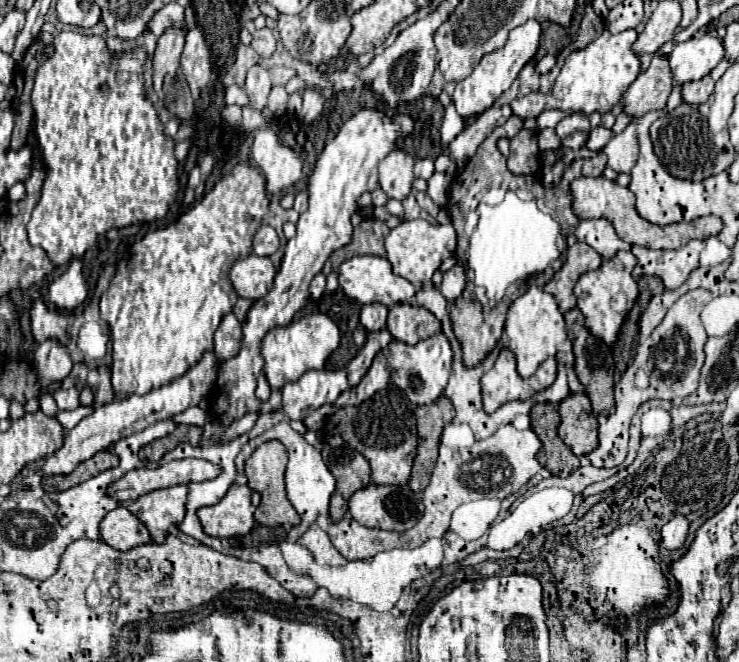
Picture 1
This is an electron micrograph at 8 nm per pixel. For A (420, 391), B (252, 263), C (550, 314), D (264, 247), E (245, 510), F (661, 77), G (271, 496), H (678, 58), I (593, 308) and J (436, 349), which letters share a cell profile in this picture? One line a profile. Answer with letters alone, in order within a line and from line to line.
A J
B
C
D
E
F
G
H
I

